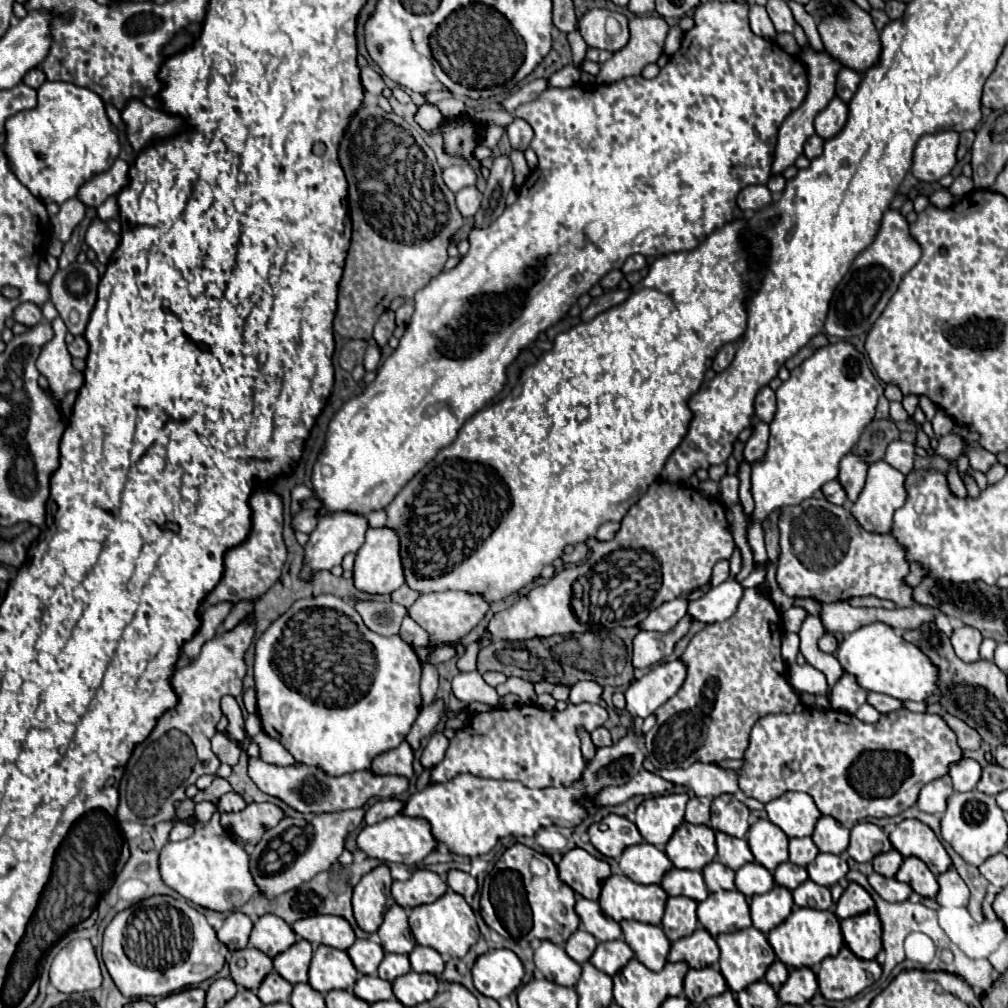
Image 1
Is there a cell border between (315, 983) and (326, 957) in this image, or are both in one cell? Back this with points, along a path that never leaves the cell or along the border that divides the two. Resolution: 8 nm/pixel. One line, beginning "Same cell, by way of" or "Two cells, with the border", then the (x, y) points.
Same cell, by way of (314, 968)

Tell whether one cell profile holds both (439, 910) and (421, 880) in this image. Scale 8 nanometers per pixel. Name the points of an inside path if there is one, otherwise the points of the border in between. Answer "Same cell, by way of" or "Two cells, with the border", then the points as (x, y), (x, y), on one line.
Two cells, with the border (408, 911), (418, 907), (418, 905), (434, 903), (449, 888)

